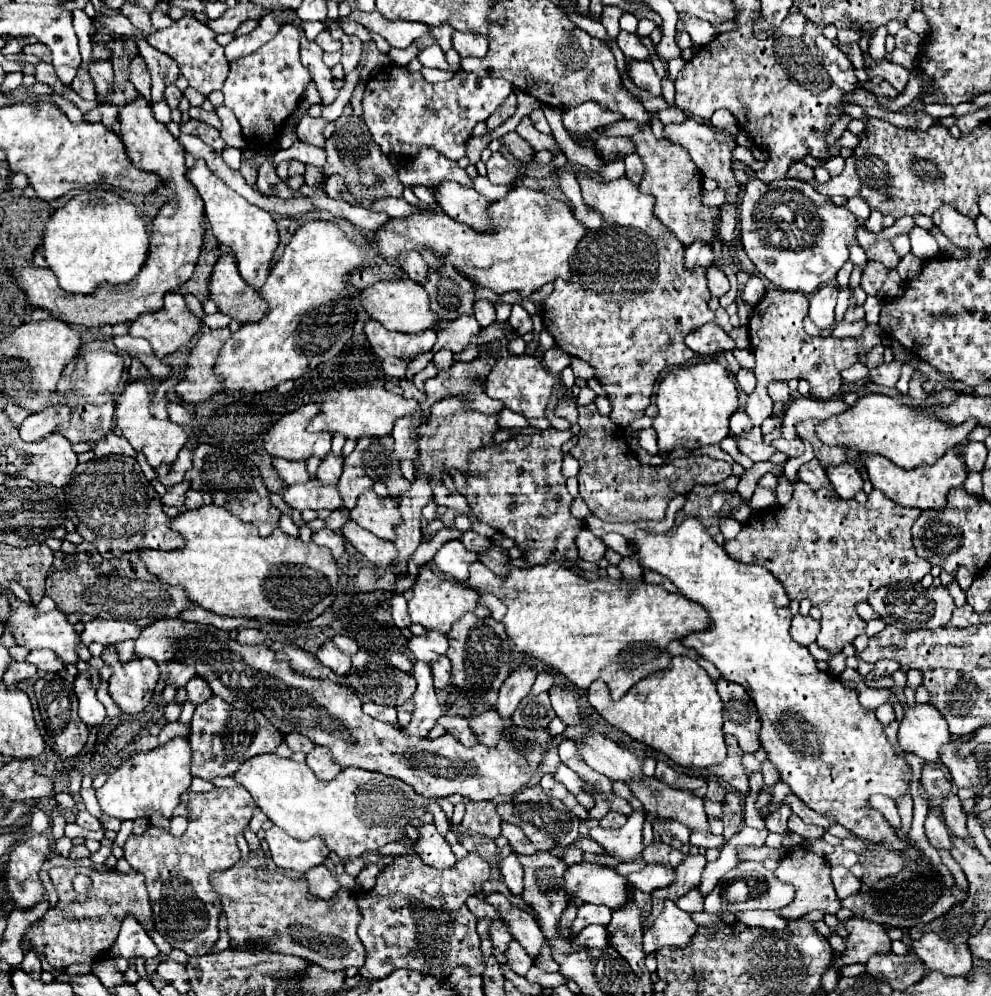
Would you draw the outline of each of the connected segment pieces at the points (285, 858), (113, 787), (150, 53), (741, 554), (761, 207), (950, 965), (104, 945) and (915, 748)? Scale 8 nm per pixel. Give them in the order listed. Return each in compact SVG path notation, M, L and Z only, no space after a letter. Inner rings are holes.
M271 826L265 832L265 840L271 850L271 858L279 868L295 870L305 874L309 868L323 864L329 856L329 848L321 836L313 836L309 840L295 840L287 832L277 826Z
M173 738L165 746L149 750L147 754L133 754L123 766L115 770L97 790L97 800L101 810L119 820L137 820L149 818L153 812L161 812L171 820L173 810L181 802L181 794L191 786L191 748L185 738Z
M133 32L129 38L133 38L137 42L137 50L139 56L145 58L151 78L153 78L153 86L151 86L151 104L161 102L163 100L163 92L169 84L173 84L179 76L179 68L173 62L173 58L165 56L163 52L157 52L153 46L147 44L147 38L141 32Z
M799 482L789 504L753 512L761 520L745 522L743 530L725 542L725 550L737 562L765 566L783 582L791 600L809 598L823 612L817 644L839 654L843 644L865 632L865 622L855 612L857 602L867 600L869 592L891 582L907 578L921 582L931 572L931 564L917 558L911 538L911 526L921 510L899 506L875 488L865 504L857 500L831 502L831 494L833 488L813 492L805 482Z
M751 178L745 186L743 200L739 206L741 240L747 256L757 264L757 270L779 290L811 294L817 288L835 282L839 268L849 260L847 244L855 240L855 216L845 206L835 206L827 196L815 192L807 182L779 180L777 184L765 184Z
M925 934L921 940L913 942L913 950L929 970L939 970L945 976L969 976L969 970L973 968L967 944L955 946L953 942Z
M51 868L49 876L59 892L59 902L55 908L49 908L41 920L37 920L27 932L25 940L37 956L45 956L49 966L67 968L75 962L93 964L101 956L105 956L111 944L117 940L121 922L127 912L131 912L143 926L153 928L151 908L147 900L145 878L141 872L97 872L93 868ZM77 874L85 874L91 878L93 886L87 894L79 894L71 884Z
M913 702L903 708L899 722L899 746L927 762L939 760L939 748L951 740L947 722L933 704Z

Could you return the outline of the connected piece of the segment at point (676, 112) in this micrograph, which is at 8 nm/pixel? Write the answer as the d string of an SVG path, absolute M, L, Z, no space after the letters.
M677 107L657 111L657 116L664 125L670 122L679 124L690 118L688 114L679 110Z

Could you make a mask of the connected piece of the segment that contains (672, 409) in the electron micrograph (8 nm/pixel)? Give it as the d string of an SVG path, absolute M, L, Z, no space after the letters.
M707 362L669 372L659 384L655 402L659 414L653 418L653 430L657 432L659 454L669 454L675 448L695 450L707 444L719 444L729 434L731 414L739 408L739 392L721 364Z

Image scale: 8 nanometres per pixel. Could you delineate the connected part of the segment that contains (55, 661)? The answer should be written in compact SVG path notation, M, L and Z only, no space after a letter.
M33 650L27 656L27 662L35 664L41 672L47 672L47 674L59 674L65 668L59 656L49 650Z

